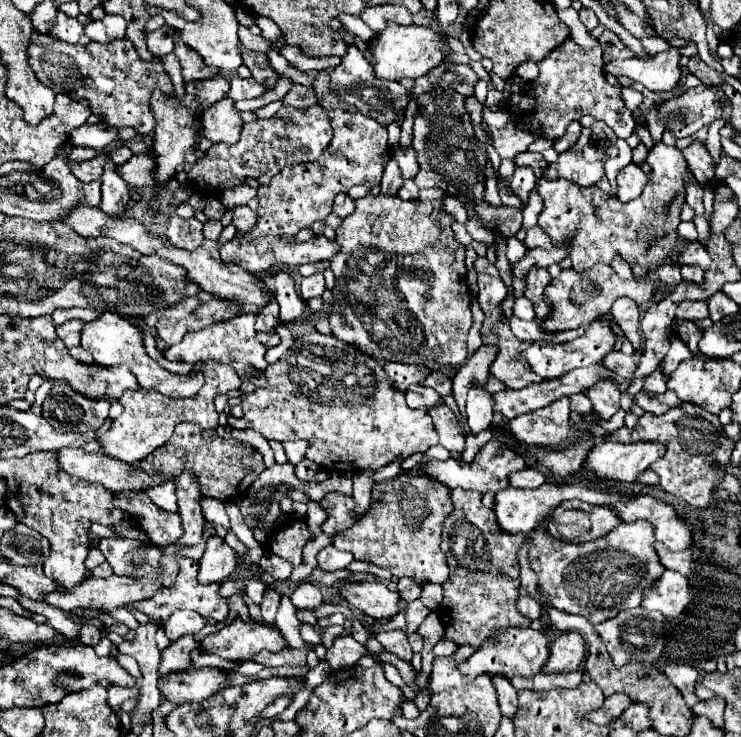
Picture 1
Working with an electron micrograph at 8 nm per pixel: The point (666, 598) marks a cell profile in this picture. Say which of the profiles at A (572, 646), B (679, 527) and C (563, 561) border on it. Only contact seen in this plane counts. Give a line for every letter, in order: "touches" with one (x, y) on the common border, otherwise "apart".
A: apart
B: apart
C: touches (650, 587)

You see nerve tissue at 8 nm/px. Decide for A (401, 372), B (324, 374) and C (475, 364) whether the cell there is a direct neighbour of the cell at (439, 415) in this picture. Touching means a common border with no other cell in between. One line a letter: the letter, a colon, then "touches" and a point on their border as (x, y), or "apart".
A: apart
B: touches (433, 424)
C: touches (462, 429)

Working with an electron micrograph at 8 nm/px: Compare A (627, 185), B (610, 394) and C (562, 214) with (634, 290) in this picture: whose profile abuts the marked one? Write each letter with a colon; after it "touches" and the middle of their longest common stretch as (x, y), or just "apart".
A: apart
B: apart
C: touches (590, 267)

